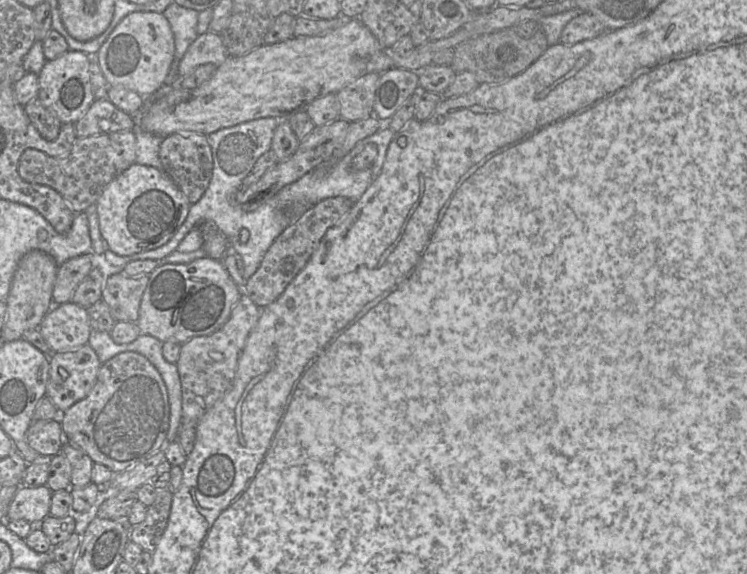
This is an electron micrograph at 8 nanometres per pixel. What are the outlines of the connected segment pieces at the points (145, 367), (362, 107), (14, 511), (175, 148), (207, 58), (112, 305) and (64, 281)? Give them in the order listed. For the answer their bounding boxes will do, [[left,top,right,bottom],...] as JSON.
[[59,352,170,473],[337,73,381,123],[6,485,52,521],[159,133,213,204],[178,32,229,78],[102,271,149,322],[53,253,93,304]]

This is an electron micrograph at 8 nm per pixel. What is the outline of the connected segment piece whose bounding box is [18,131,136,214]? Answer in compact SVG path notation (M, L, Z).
M118 131L110 134L76 138L66 157L51 157L37 149L26 149L18 162L22 180L53 188L77 213L96 204L104 188L119 174L129 168L136 159L136 136L133 131Z

